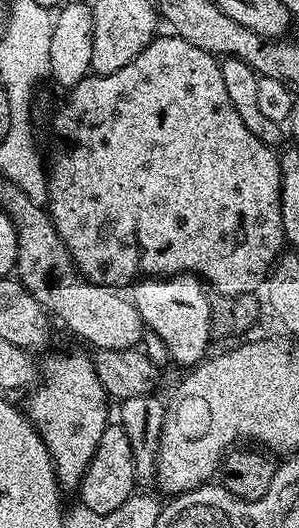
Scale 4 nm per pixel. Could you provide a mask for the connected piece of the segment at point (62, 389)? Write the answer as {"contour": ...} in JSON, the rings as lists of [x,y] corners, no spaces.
{"contour":[[[54,355],[40,371],[40,382],[29,392],[30,407],[28,418],[44,441],[48,453],[54,462],[54,472],[58,478],[59,488],[77,488],[82,482],[84,473],[92,461],[92,453],[96,453],[96,445],[100,445],[100,436],[108,425],[106,419],[106,403],[108,396],[100,385],[100,377],[96,377],[93,358],[87,355]]]}

